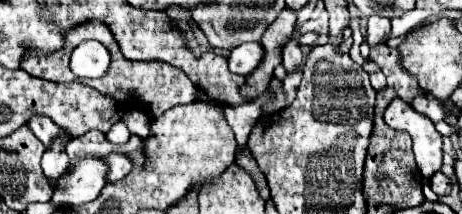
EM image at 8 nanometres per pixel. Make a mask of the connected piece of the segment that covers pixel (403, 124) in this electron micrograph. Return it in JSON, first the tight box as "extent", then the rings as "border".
{"extent":[384,98,443,176],"border":[[[401,98],[392,100],[384,113],[384,122],[392,130],[408,132],[412,150],[422,176],[432,176],[443,164],[442,136],[436,132],[432,120],[414,112]]]}

